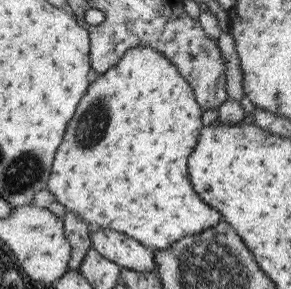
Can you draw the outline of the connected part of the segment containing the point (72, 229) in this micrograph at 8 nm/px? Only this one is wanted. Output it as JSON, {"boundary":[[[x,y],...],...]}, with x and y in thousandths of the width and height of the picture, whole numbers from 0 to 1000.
{"boundary":[[[223,727],[216,796],[241,858],[234,931],[268,934],[292,875],[316,858],[302,782],[265,744]]]}

